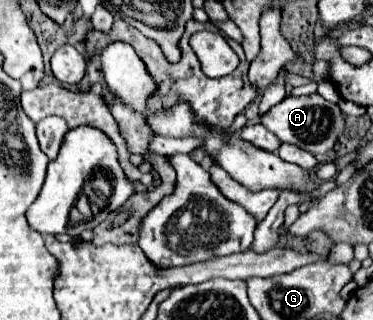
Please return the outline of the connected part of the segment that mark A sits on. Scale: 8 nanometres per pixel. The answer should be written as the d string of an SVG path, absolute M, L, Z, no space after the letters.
M320 94L310 96L286 96L282 102L272 106L264 116L262 124L274 132L280 142L288 142L294 146L300 146L312 154L324 154L334 148L340 134L346 128L346 118L338 104L324 100Z

